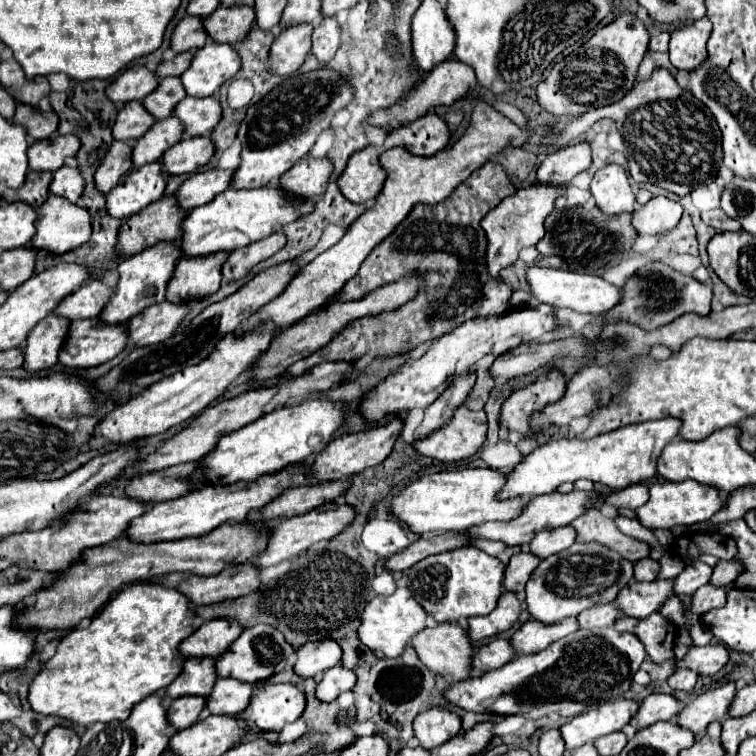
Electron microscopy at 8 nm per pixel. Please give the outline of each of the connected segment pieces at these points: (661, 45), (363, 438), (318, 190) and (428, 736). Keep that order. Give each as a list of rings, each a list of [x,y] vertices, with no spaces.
[[[661,30],[657,36],[651,38],[651,42],[649,42],[649,50],[667,52],[667,44],[669,44],[669,32],[667,32],[667,30]]]
[[[393,418],[385,426],[373,426],[371,430],[365,430],[365,432],[337,436],[333,442],[327,444],[327,448],[323,450],[323,454],[319,454],[315,458],[315,462],[311,466],[309,480],[311,478],[317,478],[317,480],[339,480],[339,478],[347,478],[347,476],[359,474],[365,468],[381,464],[391,454],[393,444],[397,442],[401,430],[403,430],[403,422],[399,418]]]
[[[303,158],[299,160],[283,178],[279,178],[279,186],[287,186],[287,190],[295,190],[295,194],[311,194],[313,198],[323,196],[333,174],[331,158]]]
[[[431,706],[429,710],[421,712],[413,722],[415,736],[419,738],[421,746],[431,750],[435,746],[445,744],[453,736],[461,732],[461,718],[459,714],[451,712],[443,706]]]

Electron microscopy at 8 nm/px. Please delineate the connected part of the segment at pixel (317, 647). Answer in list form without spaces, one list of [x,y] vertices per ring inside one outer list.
[[[319,640],[319,642],[307,642],[297,650],[297,662],[295,672],[299,676],[313,676],[319,678],[325,670],[337,666],[341,662],[343,650],[333,640]]]

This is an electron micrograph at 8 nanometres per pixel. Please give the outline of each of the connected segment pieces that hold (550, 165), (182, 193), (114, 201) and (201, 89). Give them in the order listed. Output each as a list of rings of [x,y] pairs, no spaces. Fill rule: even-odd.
[[[587,142],[561,148],[549,154],[537,170],[535,184],[567,186],[571,178],[591,166],[591,148]]]
[[[217,168],[197,172],[179,186],[175,196],[177,196],[179,204],[183,204],[185,210],[207,204],[207,202],[211,202],[211,198],[215,198],[215,194],[221,194],[223,190],[227,190],[231,186],[233,174],[235,174],[235,170],[217,170]]]
[[[153,162],[129,172],[117,188],[107,194],[107,212],[113,218],[129,218],[163,196],[167,182],[163,164]]]
[[[207,42],[197,50],[189,70],[181,76],[181,82],[189,96],[205,98],[219,92],[221,84],[233,78],[241,68],[241,56],[231,44]]]

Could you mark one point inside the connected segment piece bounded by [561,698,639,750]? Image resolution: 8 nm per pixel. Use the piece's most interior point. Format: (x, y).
(611, 716)

